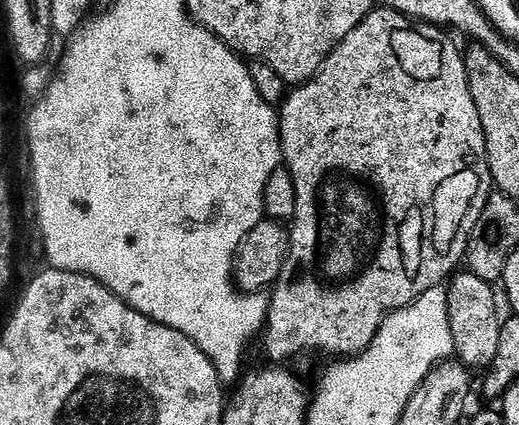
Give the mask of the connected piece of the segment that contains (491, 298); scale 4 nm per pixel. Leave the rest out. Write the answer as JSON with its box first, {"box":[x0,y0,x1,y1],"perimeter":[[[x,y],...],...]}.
{"box":[447,269,502,369],"perimeter":[[[461,269],[448,280],[447,305],[449,306],[449,324],[453,338],[453,350],[460,362],[470,369],[488,369],[495,361],[495,353],[499,353],[499,337],[501,336],[502,316],[497,316],[497,295],[493,292],[494,284],[477,276],[475,272]]]}

